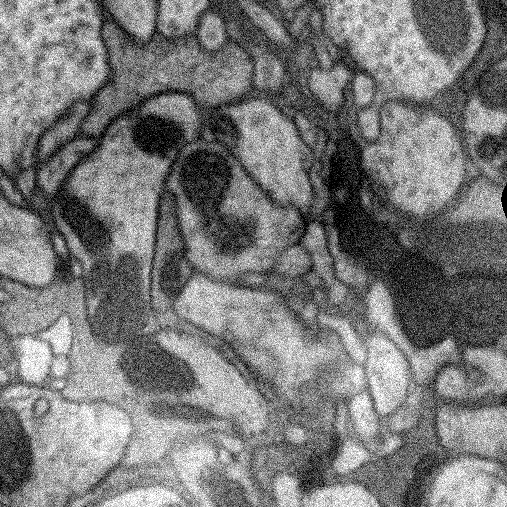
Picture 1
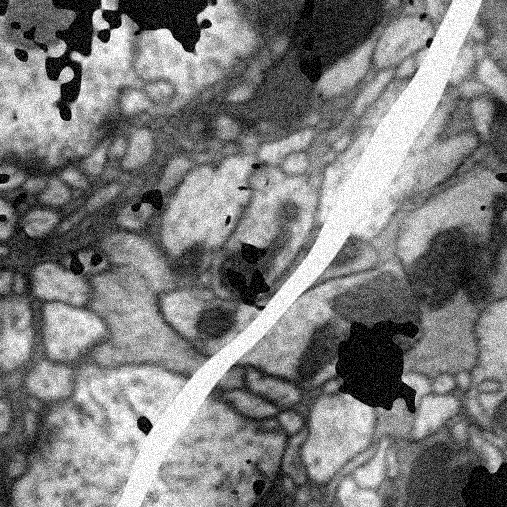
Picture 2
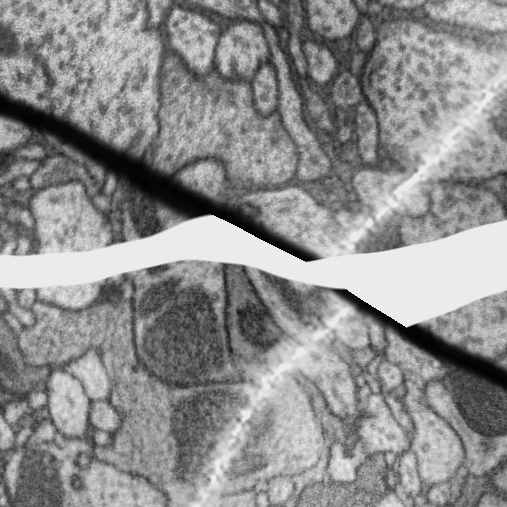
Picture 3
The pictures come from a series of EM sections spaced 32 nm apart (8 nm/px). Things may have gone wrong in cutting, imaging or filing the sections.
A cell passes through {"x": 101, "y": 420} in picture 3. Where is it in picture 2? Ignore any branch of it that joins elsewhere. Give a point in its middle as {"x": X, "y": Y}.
{"x": 443, "y": 384}

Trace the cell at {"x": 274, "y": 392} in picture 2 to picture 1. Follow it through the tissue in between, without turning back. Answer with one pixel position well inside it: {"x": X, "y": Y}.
{"x": 50, "y": 178}

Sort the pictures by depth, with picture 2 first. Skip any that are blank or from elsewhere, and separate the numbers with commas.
2, 1, 3

